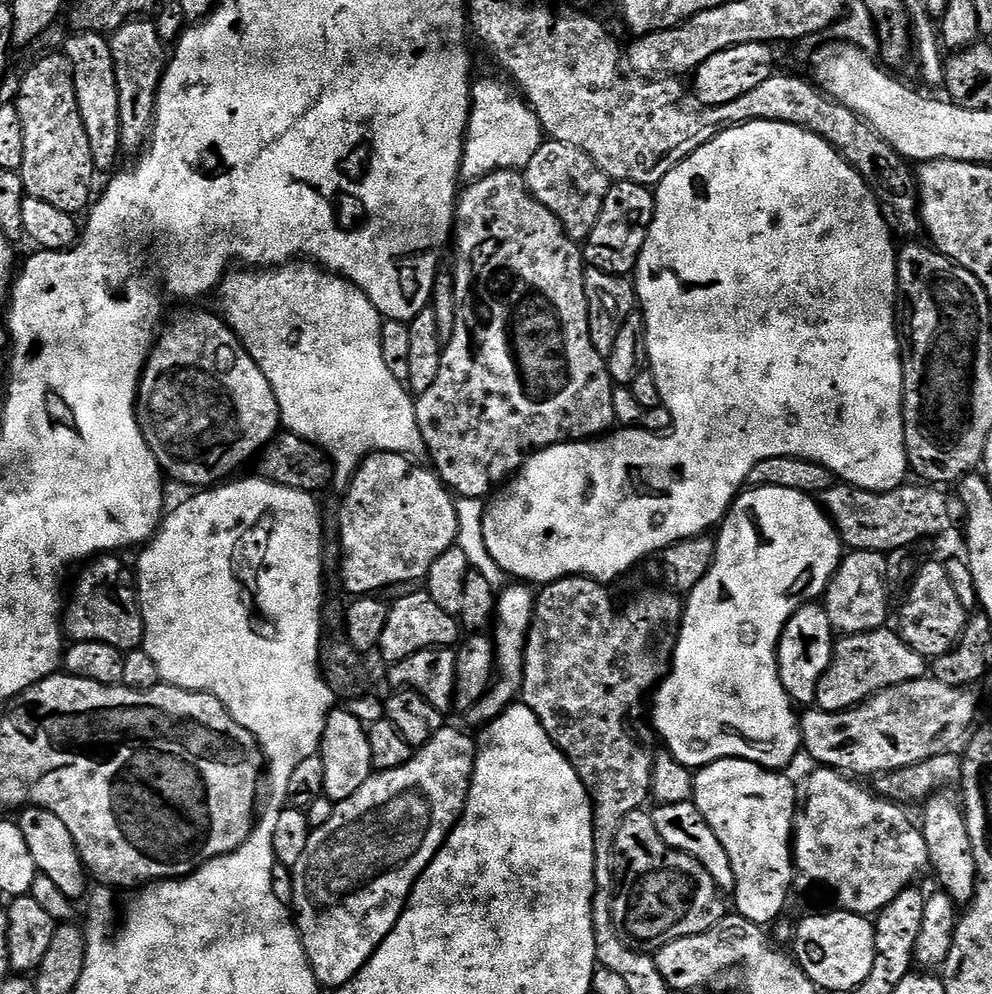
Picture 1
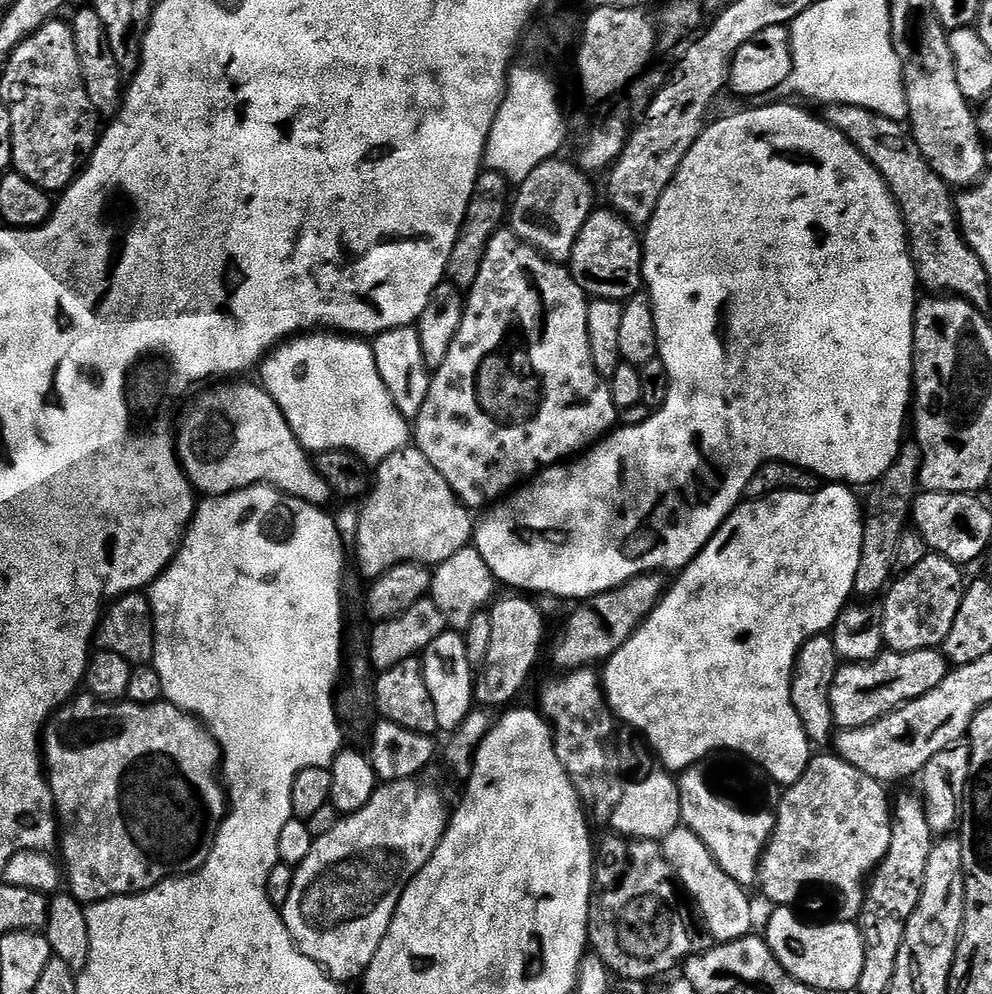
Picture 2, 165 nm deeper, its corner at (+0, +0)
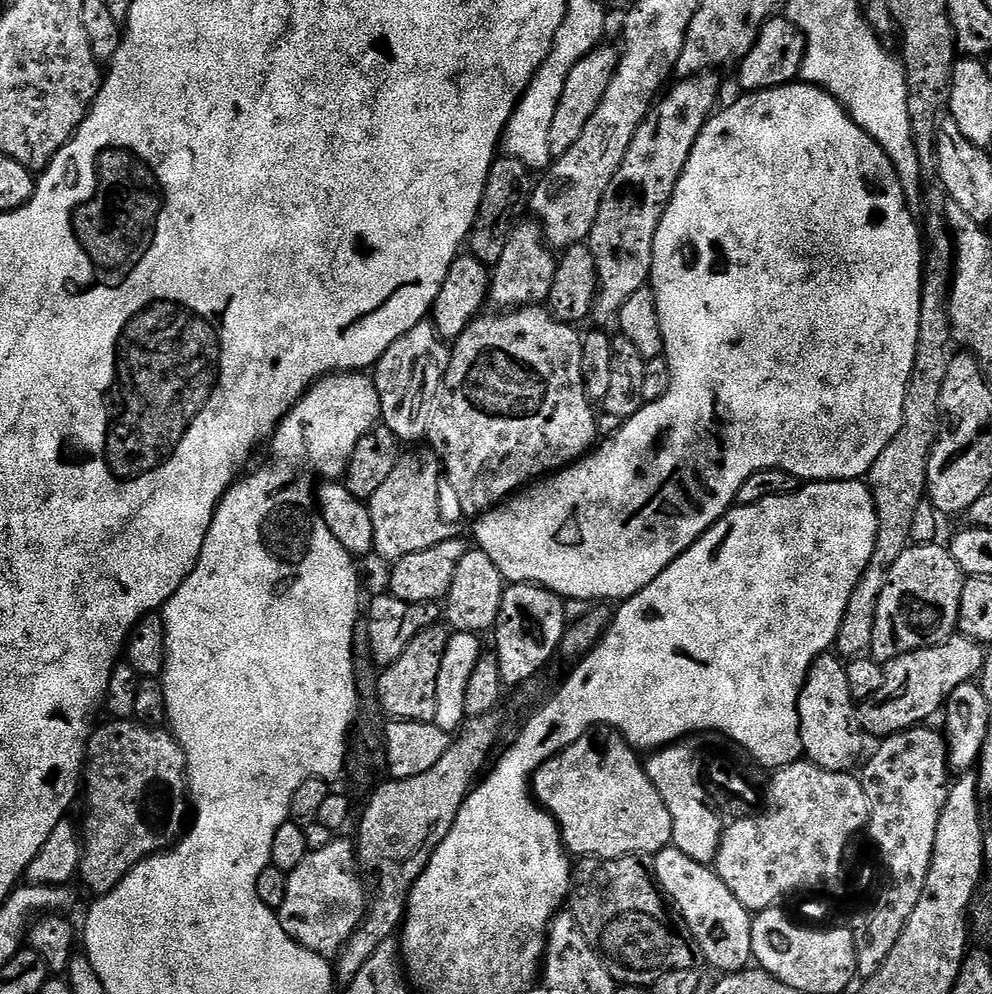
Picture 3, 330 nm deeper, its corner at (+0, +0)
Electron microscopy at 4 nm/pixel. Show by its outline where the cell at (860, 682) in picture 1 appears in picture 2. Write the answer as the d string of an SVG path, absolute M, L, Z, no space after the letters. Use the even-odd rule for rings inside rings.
M935 648L913 652L881 651L878 658L868 664L841 663L830 686L830 710L832 723L837 729L861 728L875 720L881 720L896 708L909 704L922 694L930 694L934 686L942 682L950 671L948 659L943 651Z

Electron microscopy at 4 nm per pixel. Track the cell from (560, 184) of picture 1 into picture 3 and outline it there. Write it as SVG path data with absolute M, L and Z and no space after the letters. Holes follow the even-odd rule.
M517 223L506 242L506 250L502 250L502 258L498 258L490 272L491 303L496 303L500 310L543 305L550 294L550 286L554 286L556 262L557 257L545 239L540 224Z

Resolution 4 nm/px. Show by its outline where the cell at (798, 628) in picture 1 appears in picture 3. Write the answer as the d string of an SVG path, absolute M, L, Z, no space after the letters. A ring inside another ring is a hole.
M819 656L810 666L798 698L798 718L803 755L811 763L831 772L852 772L855 764L861 763L865 755L866 736L858 719L858 701L850 694L850 678L846 678L845 661L839 656Z

